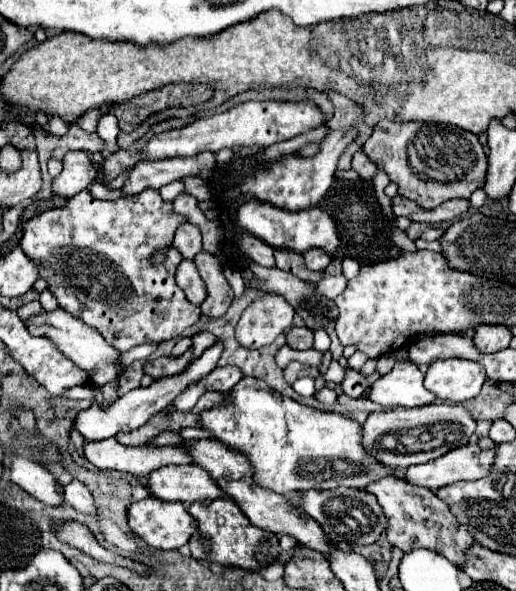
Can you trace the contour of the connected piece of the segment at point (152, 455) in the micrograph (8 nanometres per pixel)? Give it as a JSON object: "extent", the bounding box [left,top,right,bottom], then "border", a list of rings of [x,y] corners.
{"extent":[84,438,194,476],"border":[[[106,438],[100,442],[86,442],[84,444],[84,458],[94,464],[100,470],[120,470],[126,474],[136,474],[136,476],[148,476],[150,472],[158,470],[160,466],[168,466],[168,464],[192,464],[194,460],[190,458],[188,446],[180,444],[180,446],[138,446],[138,448],[130,448],[130,446],[122,446],[116,438]]]}

